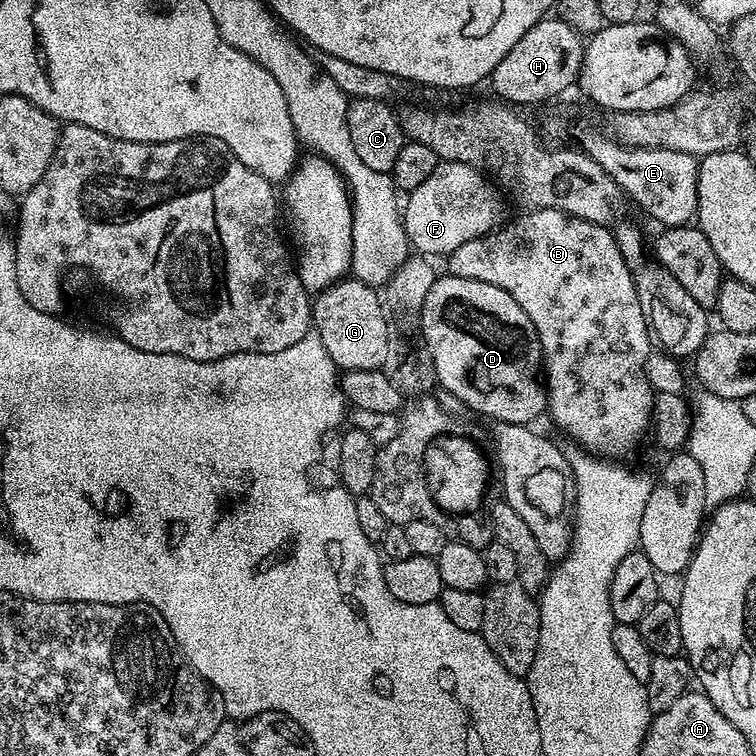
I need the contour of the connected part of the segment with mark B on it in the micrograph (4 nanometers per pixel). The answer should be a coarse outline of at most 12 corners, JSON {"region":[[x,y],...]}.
{"region":[[525,211],[446,257],[538,330],[547,415],[628,458],[654,345],[611,227]]}

